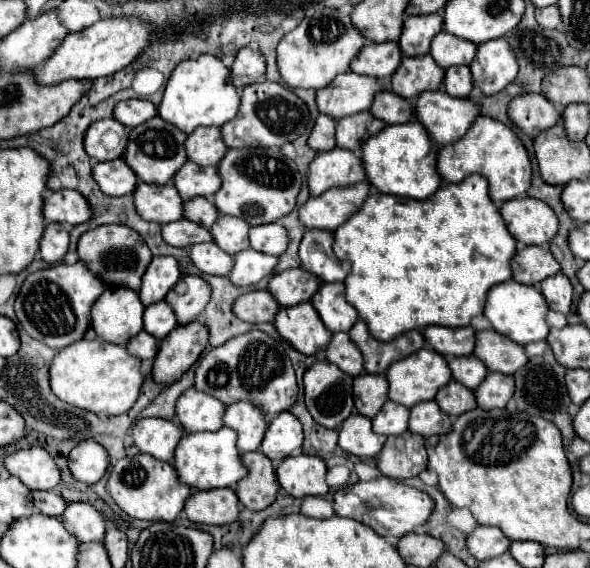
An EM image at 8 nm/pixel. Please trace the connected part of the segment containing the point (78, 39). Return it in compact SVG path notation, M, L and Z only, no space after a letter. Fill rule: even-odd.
M101 19L79 33L69 33L53 51L53 55L33 71L33 77L39 85L57 85L67 79L93 81L97 77L113 75L127 67L149 45L149 35L151 27L137 19Z

